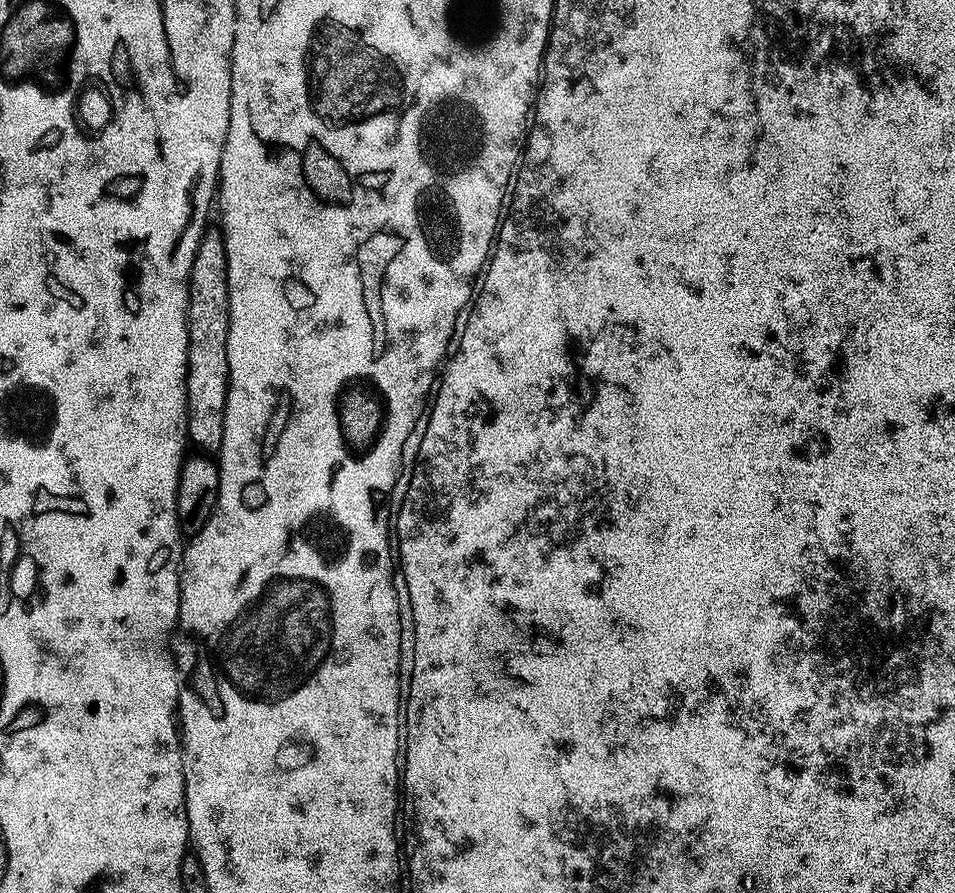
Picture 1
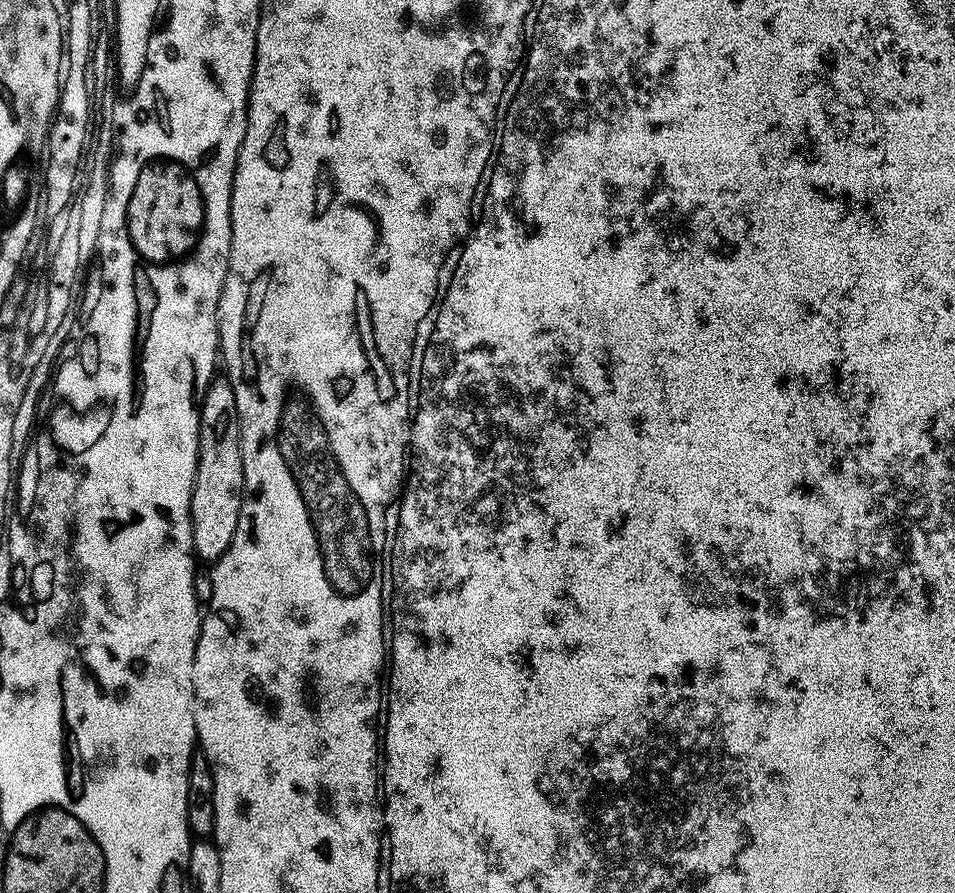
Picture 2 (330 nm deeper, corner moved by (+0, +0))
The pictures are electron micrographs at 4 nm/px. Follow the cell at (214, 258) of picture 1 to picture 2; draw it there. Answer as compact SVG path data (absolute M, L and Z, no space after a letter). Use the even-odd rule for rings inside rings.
M227 378L213 379L200 404L200 461L192 495L192 533L197 561L214 566L230 550L244 505L244 455L240 441L240 415L234 386Z

